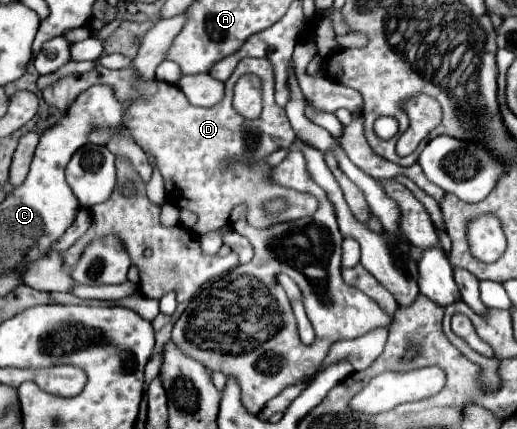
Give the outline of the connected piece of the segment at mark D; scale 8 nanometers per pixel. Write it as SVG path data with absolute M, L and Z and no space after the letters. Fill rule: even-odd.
M241 59L233 75L225 81L223 101L213 107L191 105L179 87L169 85L165 81L155 79L149 83L141 83L141 81L135 81L135 73L131 73L131 69L111 71L99 63L83 75L67 75L67 77L61 77L57 83L45 87L43 99L61 111L67 111L67 107L75 101L79 93L83 93L85 89L97 83L111 85L121 101L123 99L131 101L131 105L127 107L127 117L123 119L121 127L129 129L133 139L145 151L153 153L165 181L167 199L169 197L185 199L185 201L173 201L173 203L179 209L195 211L199 219L213 219L213 227L211 227L213 231L225 225L225 219L231 215L231 209L239 203L247 203L251 207L263 209L267 201L285 199L287 209L283 209L279 217L287 217L287 219L279 219L279 221L295 221L299 217L311 215L317 209L315 197L307 193L297 193L291 189L251 189L251 185L217 185L217 165L221 165L223 159L237 157L245 163L251 163L251 157L253 157L257 163L263 163L265 155L281 147L291 147L296 139L285 109L275 103L274 71L269 59ZM249 73L261 77L263 113L257 121L241 119L239 113L231 107L233 85L237 83L241 75L249 75Z

